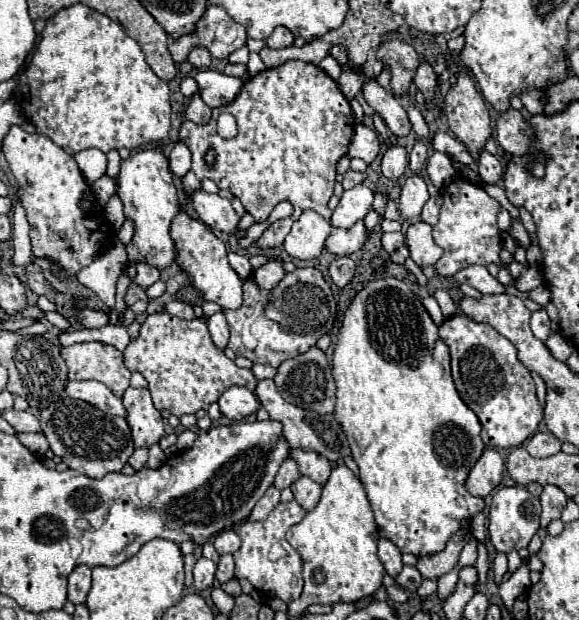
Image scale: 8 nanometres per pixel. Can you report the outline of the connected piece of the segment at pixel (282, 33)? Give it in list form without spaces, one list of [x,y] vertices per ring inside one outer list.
[[[276,27],[274,33],[266,39],[266,45],[272,49],[284,49],[294,43],[294,33],[286,27]]]

